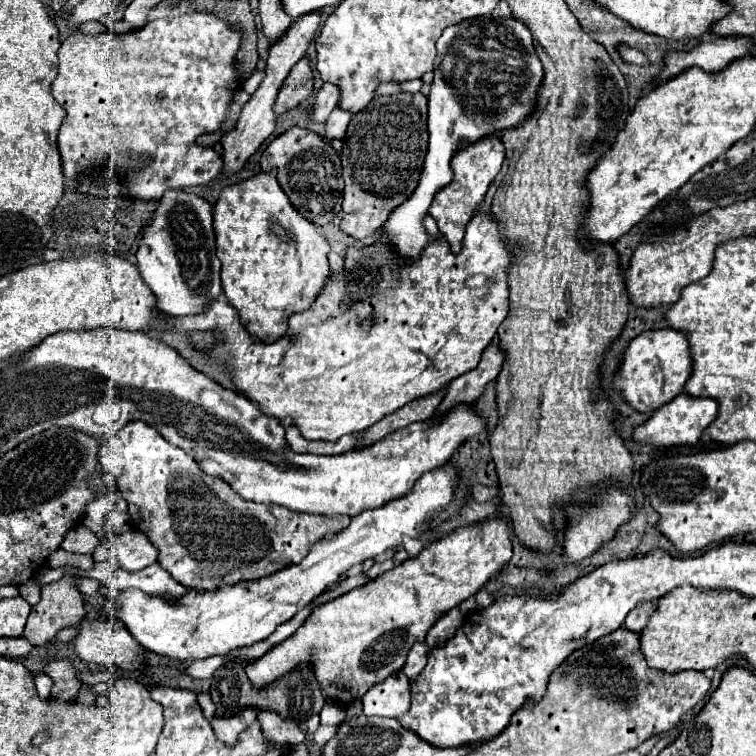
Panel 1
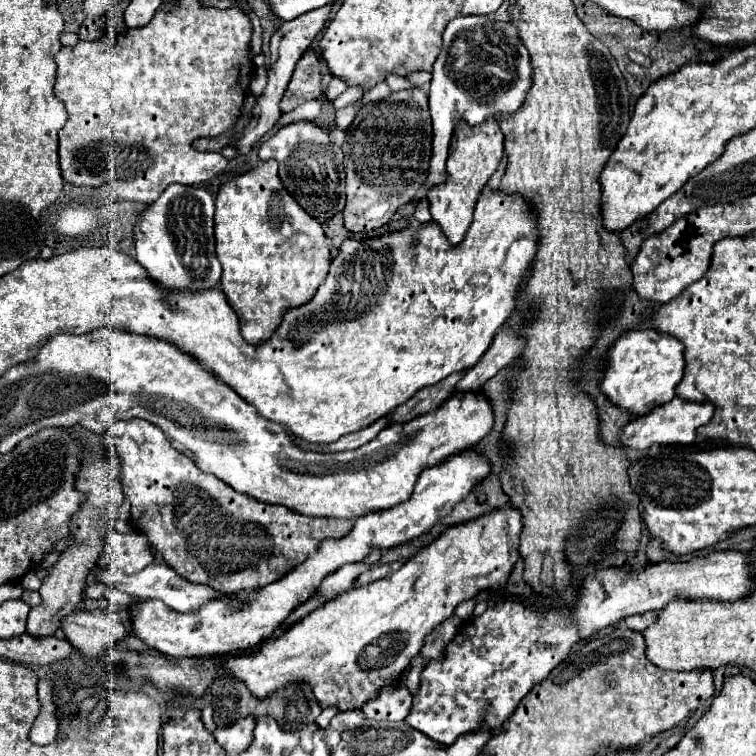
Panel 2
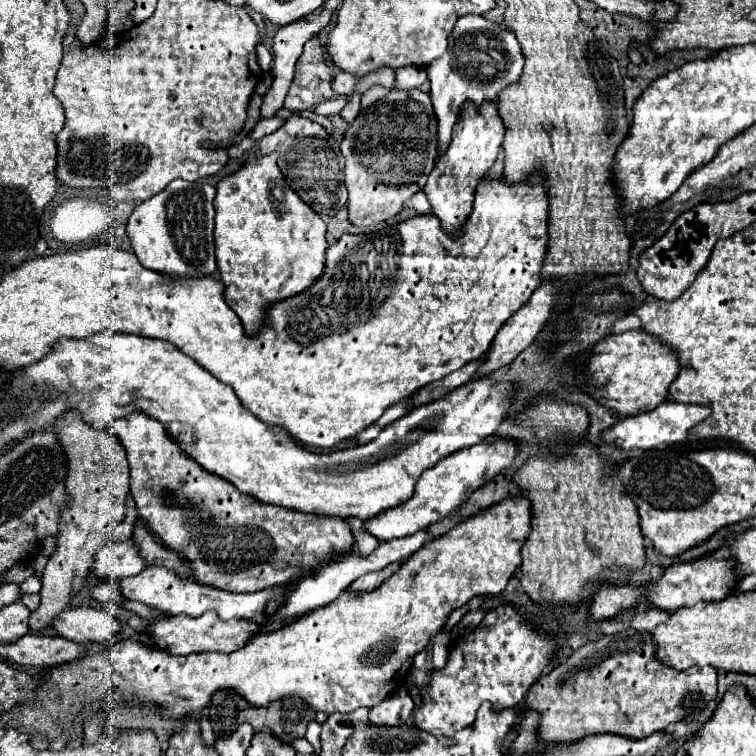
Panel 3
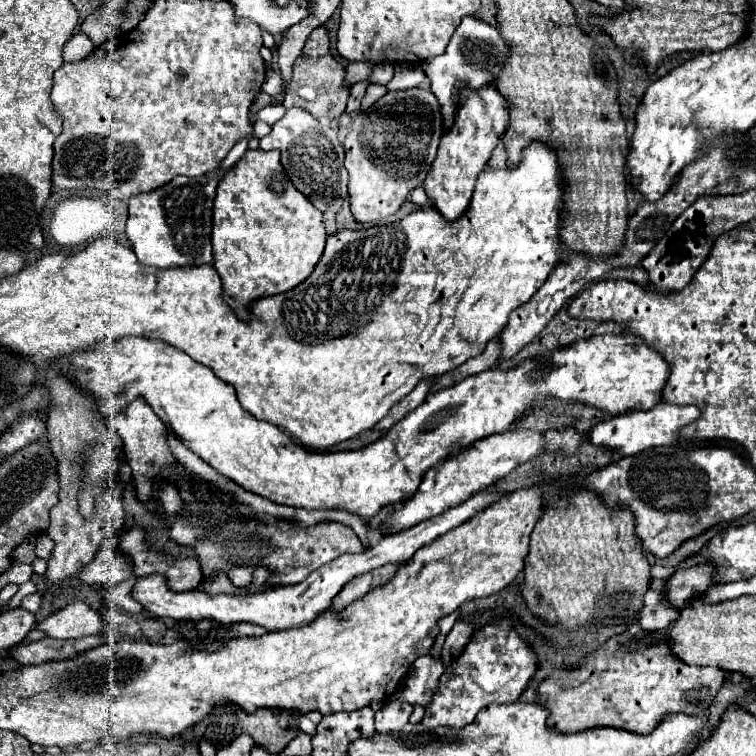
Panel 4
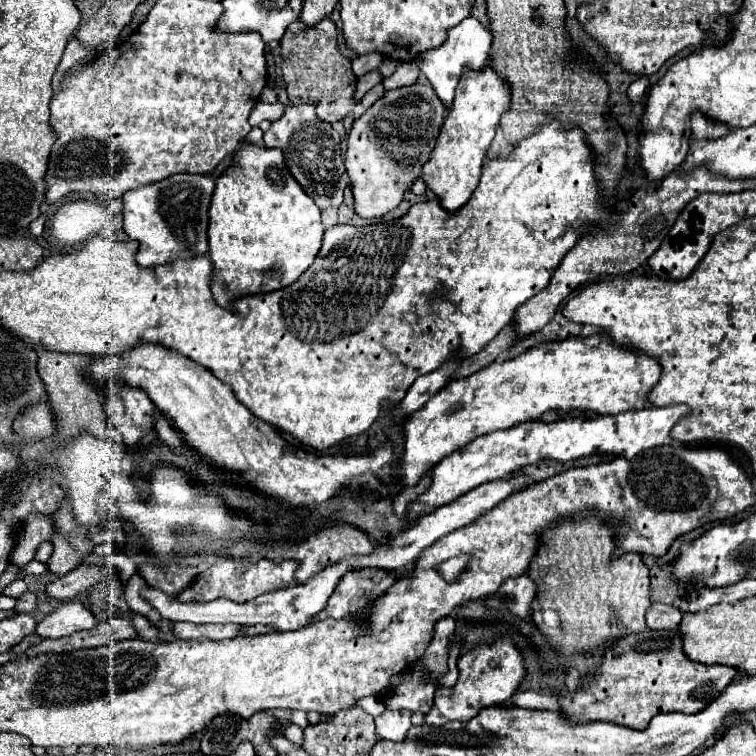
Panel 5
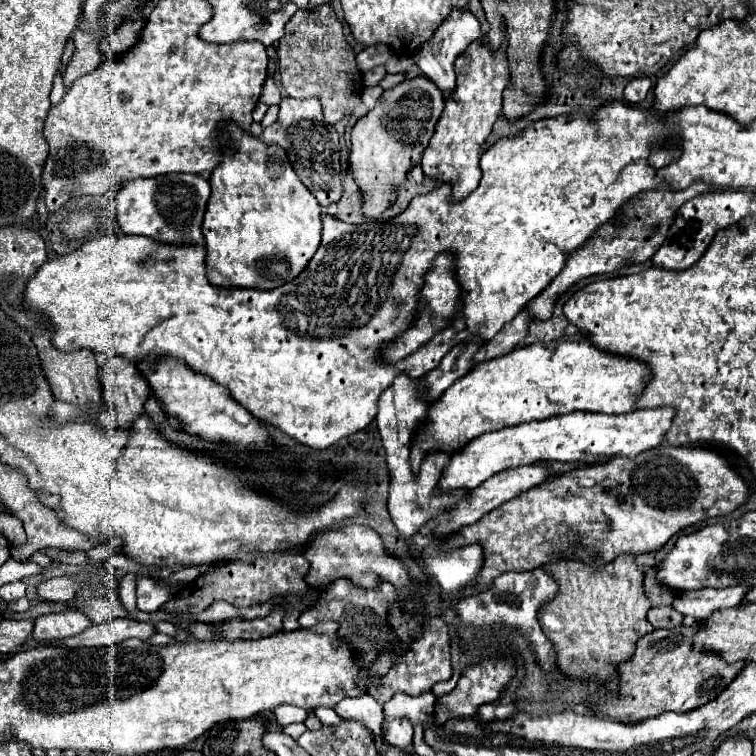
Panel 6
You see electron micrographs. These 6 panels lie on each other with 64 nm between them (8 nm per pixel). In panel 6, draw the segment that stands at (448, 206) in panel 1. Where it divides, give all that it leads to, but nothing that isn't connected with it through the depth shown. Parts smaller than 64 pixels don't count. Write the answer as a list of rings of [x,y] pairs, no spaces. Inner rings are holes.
[[[474,42],[468,52],[456,60],[456,90],[450,94],[450,98],[446,98],[446,108],[420,164],[426,178],[452,184],[452,202],[464,200],[480,182],[478,162],[482,146],[502,112],[502,94],[508,84],[510,76],[504,58],[504,46],[492,54],[488,42]]]

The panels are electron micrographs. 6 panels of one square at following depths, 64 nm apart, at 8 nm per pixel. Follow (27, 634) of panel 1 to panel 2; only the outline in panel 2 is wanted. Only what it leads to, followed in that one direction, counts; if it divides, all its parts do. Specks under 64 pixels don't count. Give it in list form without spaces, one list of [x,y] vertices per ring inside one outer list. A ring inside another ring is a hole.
[[[80,426],[72,428],[72,434],[78,436],[88,446],[88,450],[92,450],[88,452],[84,466],[76,478],[76,488],[84,492],[88,498],[84,508],[72,518],[72,524],[70,524],[70,534],[74,538],[74,544],[66,552],[62,552],[62,558],[58,560],[58,564],[50,568],[50,574],[44,578],[44,584],[40,588],[42,604],[30,610],[28,626],[26,626],[26,632],[30,636],[52,636],[60,628],[60,622],[64,616],[82,610],[82,590],[86,586],[86,576],[96,566],[96,560],[100,552],[104,550],[104,536],[114,526],[118,518],[118,508],[124,500],[122,486],[118,480],[118,466],[106,460],[102,436],[86,432]]]

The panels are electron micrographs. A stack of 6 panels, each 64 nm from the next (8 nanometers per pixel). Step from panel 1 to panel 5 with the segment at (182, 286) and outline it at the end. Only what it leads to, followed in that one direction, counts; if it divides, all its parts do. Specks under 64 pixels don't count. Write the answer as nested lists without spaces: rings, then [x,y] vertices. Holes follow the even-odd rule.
[[[174,174],[124,194],[124,232],[138,242],[138,264],[160,266],[208,254],[208,208],[214,186],[216,176]]]

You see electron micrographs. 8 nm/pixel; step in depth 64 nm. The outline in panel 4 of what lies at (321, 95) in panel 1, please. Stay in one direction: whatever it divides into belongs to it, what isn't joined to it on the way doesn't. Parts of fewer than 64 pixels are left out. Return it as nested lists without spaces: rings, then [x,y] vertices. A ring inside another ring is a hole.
[[[356,62],[356,64],[350,64],[346,66],[346,78],[344,78],[344,84],[348,88],[352,88],[356,82],[362,82],[370,76],[372,72],[372,66],[366,66],[366,62]]]

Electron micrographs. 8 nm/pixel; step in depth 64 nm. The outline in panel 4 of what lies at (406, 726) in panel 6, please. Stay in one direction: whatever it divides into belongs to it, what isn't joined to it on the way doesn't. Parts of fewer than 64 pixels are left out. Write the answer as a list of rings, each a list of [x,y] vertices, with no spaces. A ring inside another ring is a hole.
[[[384,700],[382,708],[374,714],[376,732],[394,732],[408,724],[408,718],[412,714],[412,706],[404,704],[404,700]]]

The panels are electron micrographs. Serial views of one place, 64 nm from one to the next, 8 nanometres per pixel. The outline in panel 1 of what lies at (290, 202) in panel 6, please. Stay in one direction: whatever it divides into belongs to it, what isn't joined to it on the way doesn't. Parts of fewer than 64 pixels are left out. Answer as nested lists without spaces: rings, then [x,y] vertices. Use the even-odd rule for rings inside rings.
[[[276,172],[270,174],[258,174],[254,178],[248,178],[240,184],[234,186],[226,186],[214,206],[214,232],[216,232],[216,246],[218,246],[218,258],[222,262],[222,290],[224,296],[228,298],[228,304],[232,304],[232,308],[236,308],[242,326],[246,328],[246,332],[260,342],[276,342],[280,336],[284,336],[284,332],[288,330],[288,318],[300,310],[308,310],[312,306],[312,302],[316,300],[316,296],[324,290],[324,284],[328,280],[328,252],[330,252],[330,244],[324,240],[324,236],[320,234],[320,228],[310,224],[306,218],[302,218],[296,208],[292,208],[292,204],[288,202],[288,198],[284,196],[278,180],[276,180]]]

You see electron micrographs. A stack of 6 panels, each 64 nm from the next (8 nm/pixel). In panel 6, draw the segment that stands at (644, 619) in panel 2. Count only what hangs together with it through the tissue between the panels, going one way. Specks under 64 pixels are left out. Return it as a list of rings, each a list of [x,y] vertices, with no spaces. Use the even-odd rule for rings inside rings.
[[[656,606],[648,610],[648,622],[654,628],[676,628],[680,626],[684,616],[676,612],[672,606]]]

